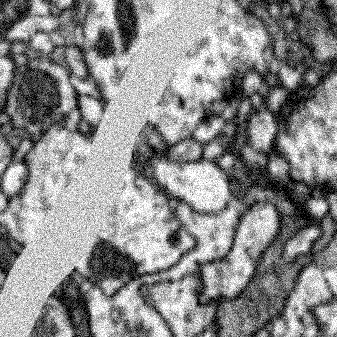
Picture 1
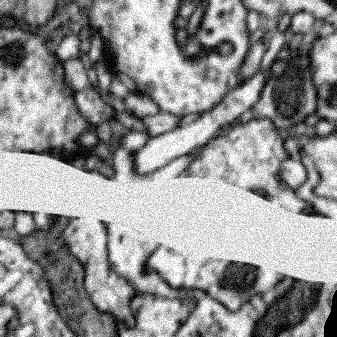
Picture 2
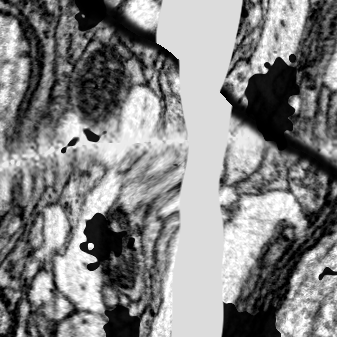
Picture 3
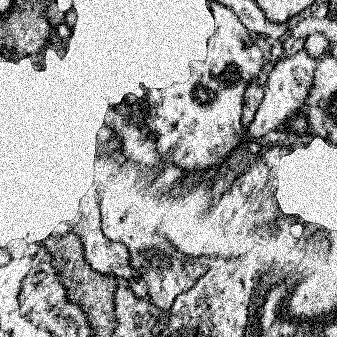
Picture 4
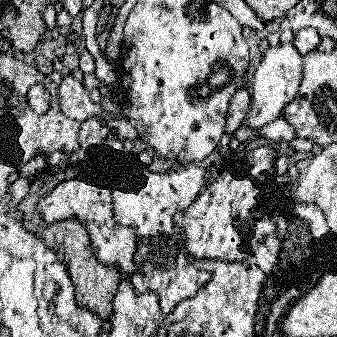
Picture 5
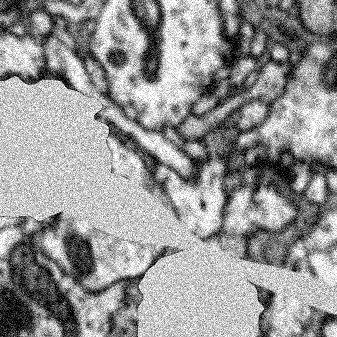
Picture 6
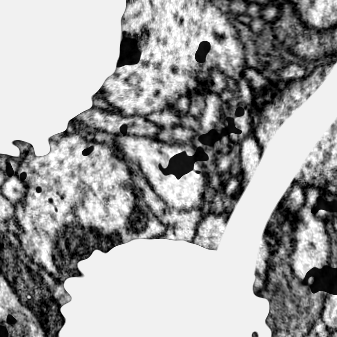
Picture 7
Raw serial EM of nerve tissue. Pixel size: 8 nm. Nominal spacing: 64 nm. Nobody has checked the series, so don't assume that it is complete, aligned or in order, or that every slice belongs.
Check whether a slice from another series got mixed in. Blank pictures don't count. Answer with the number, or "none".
3

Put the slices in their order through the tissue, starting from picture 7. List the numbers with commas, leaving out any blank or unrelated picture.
7, 1, 2, 6, 4, 5

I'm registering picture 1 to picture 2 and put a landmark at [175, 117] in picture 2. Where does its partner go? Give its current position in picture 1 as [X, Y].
[186, 145]

